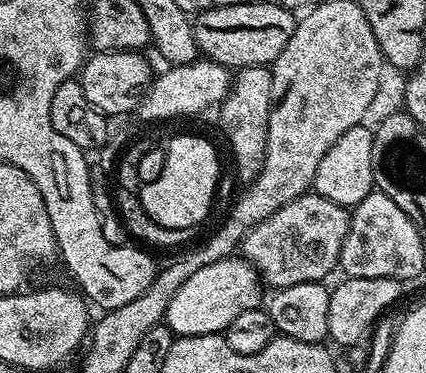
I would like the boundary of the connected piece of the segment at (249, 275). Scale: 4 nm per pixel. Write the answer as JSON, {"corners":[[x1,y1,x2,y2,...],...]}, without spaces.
{"corners":[[238,255,225,257,216,263,208,263,208,267,200,267,196,275,184,279,180,291,176,291,172,303,168,303,164,324,180,337,221,334,240,311,257,309,263,304,262,291,264,285,254,266]]}

